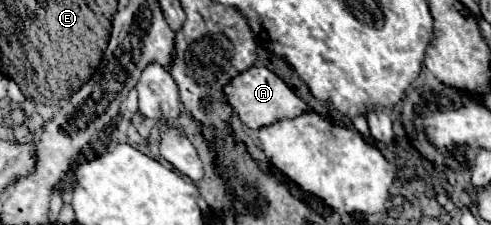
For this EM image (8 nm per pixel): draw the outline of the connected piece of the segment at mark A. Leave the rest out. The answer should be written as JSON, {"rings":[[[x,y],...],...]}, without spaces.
{"rings":[[[263,65],[249,67],[247,71],[243,71],[243,75],[231,79],[231,83],[223,87],[223,91],[227,91],[227,103],[231,103],[235,117],[241,119],[247,129],[261,129],[283,119],[293,119],[307,111],[307,103],[301,101],[273,71]]]}

